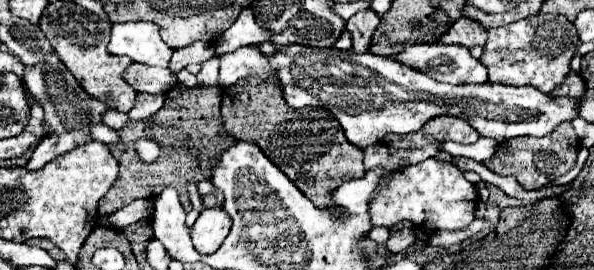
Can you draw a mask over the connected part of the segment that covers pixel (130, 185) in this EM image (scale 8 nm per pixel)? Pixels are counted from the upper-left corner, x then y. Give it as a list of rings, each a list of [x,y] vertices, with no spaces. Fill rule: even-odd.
[[[176,84],[168,94],[162,110],[152,114],[146,120],[128,120],[120,130],[118,136],[120,140],[116,144],[108,144],[112,156],[120,164],[118,180],[114,186],[108,190],[104,200],[98,204],[98,214],[112,214],[130,202],[138,198],[156,198],[164,188],[172,186],[184,210],[188,212],[190,200],[186,192],[188,182],[200,182],[200,180],[210,180],[210,170],[212,170],[212,160],[224,152],[224,148],[232,146],[236,140],[224,138],[220,134],[220,102],[222,102],[222,90],[218,86],[194,86],[194,88],[184,88],[182,84]],[[138,138],[150,138],[160,144],[160,156],[152,164],[144,164],[136,150],[134,150],[134,140]]]

